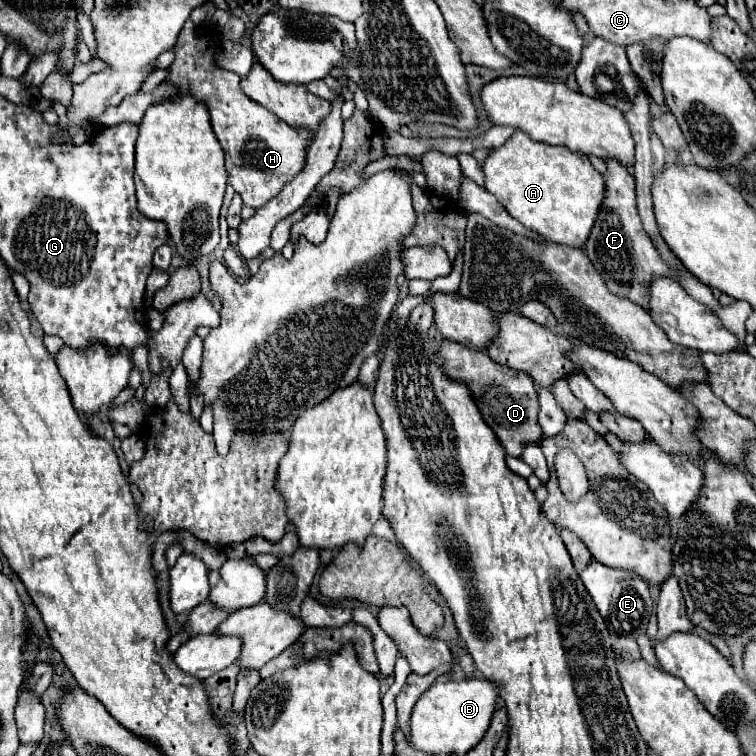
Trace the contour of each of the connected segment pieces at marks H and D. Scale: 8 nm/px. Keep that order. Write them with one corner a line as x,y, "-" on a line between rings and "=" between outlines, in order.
188,19
172,47
176,57
168,67
168,81
176,87
170,99
192,95
204,103
210,113
210,123
218,143
226,155
226,171
236,193
242,195
244,205
260,207
274,199
284,183
288,183
302,167
308,149
308,131
292,129
262,105
248,99
240,89
240,77
236,73
216,65
216,39
218,35
198,35
196,25
=
444,339
442,345
438,347
438,355
442,357
440,367
444,369
444,373
452,381
460,381
468,387
484,421
488,423
490,429
494,429
494,435
498,437
506,455
520,457
522,443
538,441
542,437
538,425
538,395
532,379
526,373
498,365
484,351
464,347
448,339

